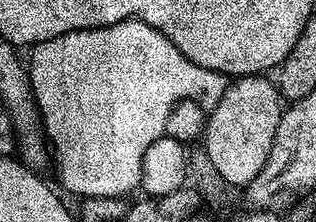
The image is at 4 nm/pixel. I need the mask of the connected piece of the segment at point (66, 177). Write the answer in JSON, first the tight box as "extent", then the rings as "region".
{"extent":[29,21,229,198],"region":[[[122,21],[106,25],[104,29],[82,29],[61,35],[57,39],[43,41],[40,45],[30,50],[31,65],[29,61],[29,76],[31,79],[31,90],[35,96],[35,108],[39,110],[42,128],[45,130],[46,140],[49,142],[50,152],[55,152],[55,169],[59,172],[59,181],[71,193],[76,193],[76,198],[85,197],[121,197],[126,198],[127,193],[134,189],[138,190],[143,183],[143,160],[149,147],[157,143],[157,139],[165,136],[167,131],[167,120],[173,111],[173,107],[182,101],[195,101],[202,109],[208,111],[214,109],[215,104],[225,95],[229,84],[229,78],[223,73],[209,71],[205,67],[197,67],[177,49],[168,37],[161,31],[149,27],[144,21]]]}

